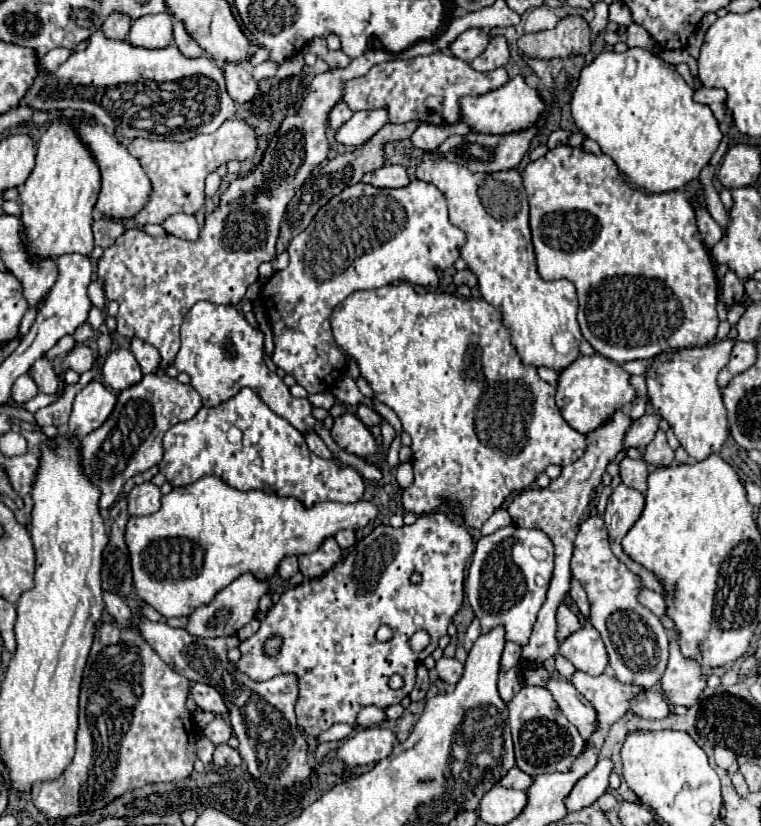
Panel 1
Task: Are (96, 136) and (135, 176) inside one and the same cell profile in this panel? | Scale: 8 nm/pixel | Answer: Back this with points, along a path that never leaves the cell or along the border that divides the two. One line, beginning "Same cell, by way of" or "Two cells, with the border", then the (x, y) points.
Same cell, by way of (113, 158)

